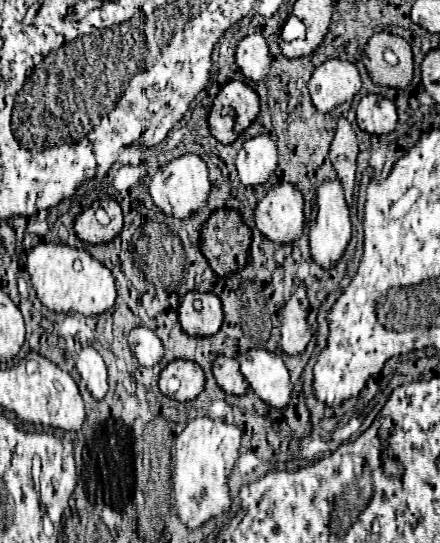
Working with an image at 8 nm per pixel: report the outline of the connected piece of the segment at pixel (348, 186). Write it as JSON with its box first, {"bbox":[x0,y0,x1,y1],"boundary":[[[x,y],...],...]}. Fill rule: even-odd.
{"bbox":[330,118,358,206],"boundary":[[[346,118],[338,120],[336,136],[330,150],[330,160],[338,172],[338,180],[344,188],[346,204],[352,206],[352,190],[356,180],[356,156],[358,156],[358,140]]]}

